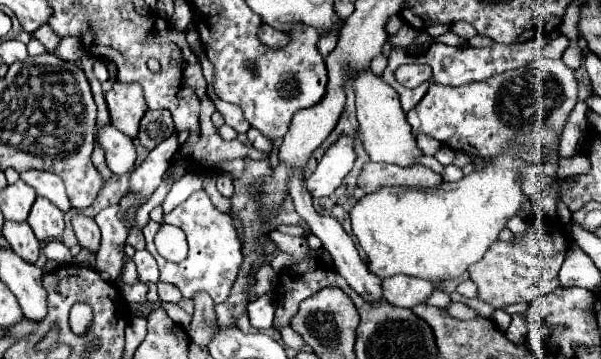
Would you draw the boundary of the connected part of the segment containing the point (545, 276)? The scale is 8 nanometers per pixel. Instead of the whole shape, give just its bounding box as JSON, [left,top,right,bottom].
[468,217,570,309]

